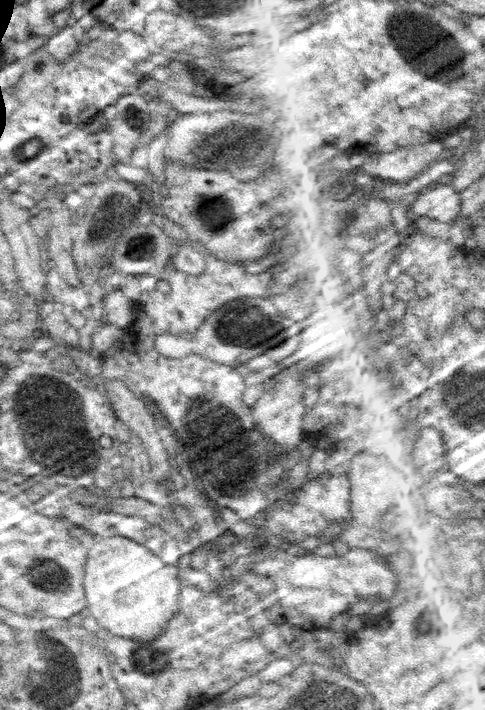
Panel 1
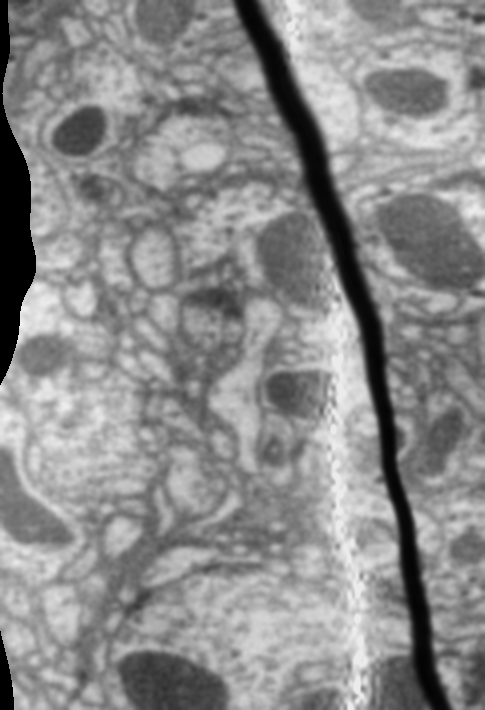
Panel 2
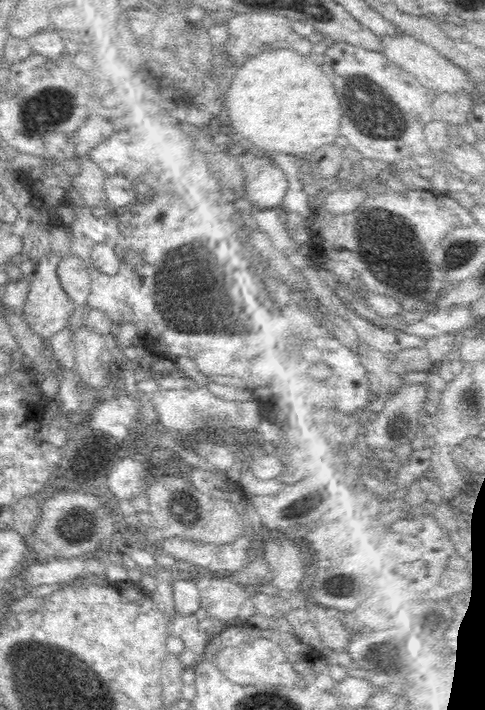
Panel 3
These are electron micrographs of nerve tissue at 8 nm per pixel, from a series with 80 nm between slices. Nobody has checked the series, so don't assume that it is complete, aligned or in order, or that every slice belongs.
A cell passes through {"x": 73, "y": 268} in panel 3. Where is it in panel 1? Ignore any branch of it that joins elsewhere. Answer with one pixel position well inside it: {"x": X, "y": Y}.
{"x": 374, "y": 489}

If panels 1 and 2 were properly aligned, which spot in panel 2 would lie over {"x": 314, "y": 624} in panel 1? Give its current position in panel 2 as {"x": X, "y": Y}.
{"x": 185, "y": 106}

